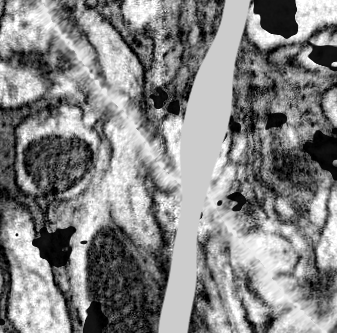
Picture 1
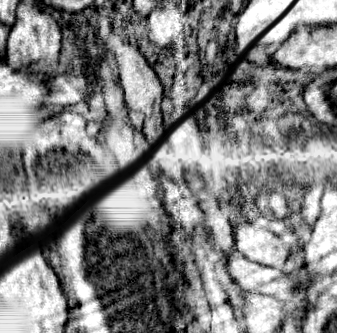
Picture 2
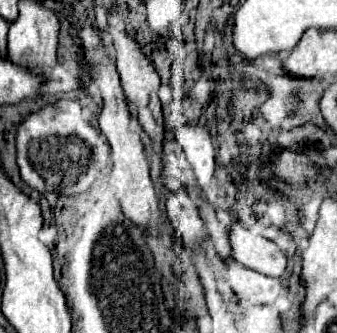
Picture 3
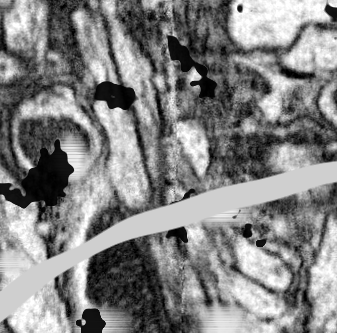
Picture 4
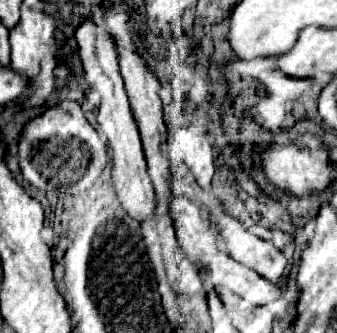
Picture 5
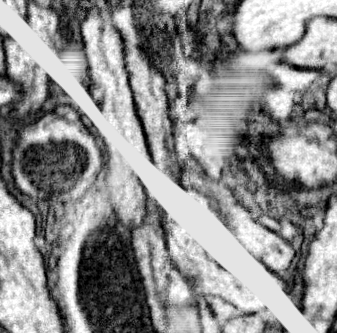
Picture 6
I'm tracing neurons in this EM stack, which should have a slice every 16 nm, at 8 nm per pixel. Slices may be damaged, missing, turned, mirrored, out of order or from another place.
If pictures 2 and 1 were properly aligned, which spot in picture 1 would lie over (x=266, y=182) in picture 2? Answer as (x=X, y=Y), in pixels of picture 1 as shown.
(x=271, y=187)

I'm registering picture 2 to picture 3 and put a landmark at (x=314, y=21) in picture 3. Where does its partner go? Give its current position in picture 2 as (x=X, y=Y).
(x=302, y=16)

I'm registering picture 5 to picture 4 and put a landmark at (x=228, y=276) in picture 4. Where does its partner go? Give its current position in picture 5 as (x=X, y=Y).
(x=223, y=265)

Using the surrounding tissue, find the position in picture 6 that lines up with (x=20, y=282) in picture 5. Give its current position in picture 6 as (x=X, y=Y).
(x=15, y=287)

